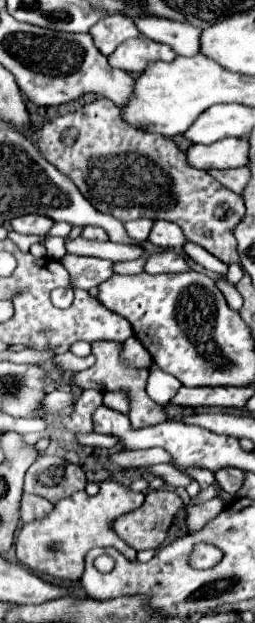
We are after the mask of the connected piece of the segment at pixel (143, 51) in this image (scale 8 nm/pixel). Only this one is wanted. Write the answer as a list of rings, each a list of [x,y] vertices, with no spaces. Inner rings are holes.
[[[139,35],[135,39],[121,43],[109,55],[109,63],[117,69],[139,75],[149,61],[171,61],[173,57],[177,57],[177,55],[173,53],[171,47],[155,43],[155,41],[147,39],[145,35]]]

